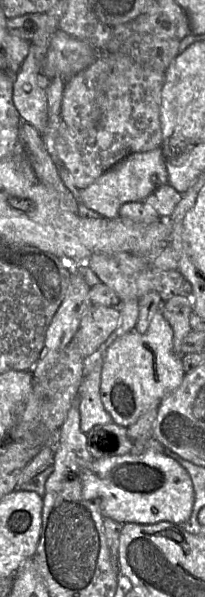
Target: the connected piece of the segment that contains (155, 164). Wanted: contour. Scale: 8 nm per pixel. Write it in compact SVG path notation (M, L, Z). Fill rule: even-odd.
M160 147L147 152L126 156L104 172L92 184L80 190L80 201L99 216L113 219L119 216L121 205L126 202L144 201L157 187L168 182L168 173Z

